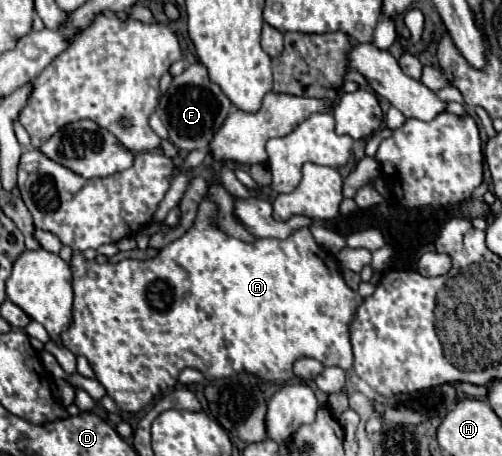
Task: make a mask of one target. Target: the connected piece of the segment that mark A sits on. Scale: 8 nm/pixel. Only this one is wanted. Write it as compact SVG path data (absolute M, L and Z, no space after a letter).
M204 199L198 207L198 217L194 221L194 225L190 227L190 231L172 241L170 245L166 245L158 257L148 259L148 261L120 261L120 263L96 263L96 261L88 261L82 257L80 251L72 253L70 259L70 269L72 269L72 289L74 289L74 307L72 307L72 325L68 331L62 333L62 345L68 347L74 355L84 355L88 359L88 363L92 365L96 379L104 385L106 393L114 399L116 407L120 411L126 413L138 413L140 409L144 409L156 395L164 393L166 389L172 389L178 381L178 375L182 369L192 367L198 369L208 381L214 379L224 379L224 377L232 377L238 375L242 371L258 375L262 381L274 383L274 385L282 385L286 381L290 381L294 377L292 373L292 365L294 361L302 359L302 357L314 357L318 359L324 367L340 367L344 371L348 371L352 367L352 345L350 345L350 333L348 333L348 325L356 313L356 307L360 305L362 297L352 291L340 271L340 265L336 261L336 257L332 253L326 253L312 237L308 227L300 227L294 233L286 237L286 239L257 239L254 243L244 243L238 241L234 237L228 237L226 233L222 233L216 225L212 225L212 215L216 215L216 205L208 199Z

